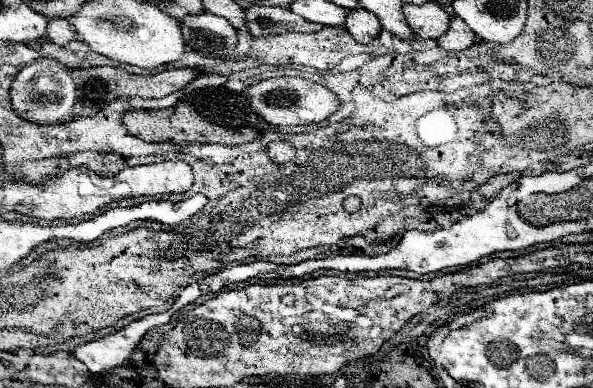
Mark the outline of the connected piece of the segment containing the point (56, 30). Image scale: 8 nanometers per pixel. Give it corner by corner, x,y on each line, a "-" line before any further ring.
50,19
48,27
46,27
46,37
52,43
62,45
62,43
72,41
76,37
76,31
74,31
70,19

